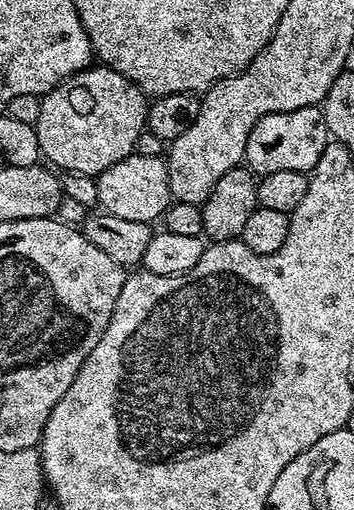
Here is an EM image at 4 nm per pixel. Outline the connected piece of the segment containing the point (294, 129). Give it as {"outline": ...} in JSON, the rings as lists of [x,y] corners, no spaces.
{"outline":[[[313,104],[296,111],[273,113],[252,127],[252,135],[248,135],[245,164],[255,175],[272,171],[300,171],[309,174],[316,167],[320,151],[324,151],[327,140],[326,120],[322,117],[321,108]]]}

